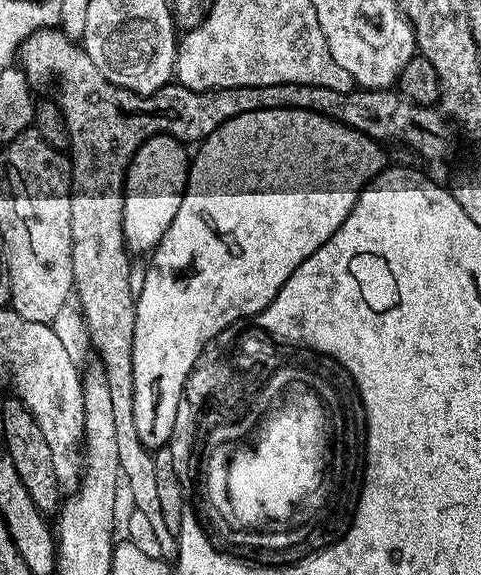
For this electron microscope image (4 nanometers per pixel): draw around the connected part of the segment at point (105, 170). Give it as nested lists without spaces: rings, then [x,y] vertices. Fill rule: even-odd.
[[[62,28],[54,30],[38,30],[33,32],[33,36],[29,36],[19,45],[19,53],[17,55],[18,65],[21,67],[24,76],[27,77],[27,83],[32,91],[44,90],[46,97],[57,104],[57,108],[61,108],[61,114],[65,116],[65,124],[69,132],[69,140],[71,141],[71,148],[69,151],[69,161],[71,163],[71,211],[73,212],[73,280],[75,281],[75,288],[73,291],[74,297],[79,297],[77,309],[83,316],[83,324],[87,327],[87,334],[91,338],[91,344],[94,353],[99,353],[97,358],[98,365],[102,366],[107,383],[109,384],[109,396],[113,399],[113,424],[117,424],[117,460],[119,461],[120,475],[125,479],[125,490],[131,493],[131,498],[134,509],[145,512],[145,517],[153,524],[153,529],[157,531],[157,540],[161,540],[164,544],[172,541],[173,532],[169,528],[165,528],[165,519],[161,513],[161,500],[157,493],[157,468],[155,467],[155,456],[149,447],[141,440],[141,436],[137,436],[137,424],[133,420],[133,324],[135,323],[135,299],[137,297],[136,291],[131,290],[131,262],[129,251],[127,248],[127,241],[123,235],[123,195],[127,185],[127,169],[131,166],[131,162],[135,158],[135,153],[143,147],[144,142],[148,142],[151,138],[160,136],[170,136],[179,139],[184,144],[202,143],[203,139],[207,138],[213,132],[217,132],[217,128],[221,128],[221,124],[225,124],[229,120],[233,120],[233,116],[245,116],[245,112],[261,112],[262,110],[308,110],[314,114],[320,114],[326,118],[331,118],[334,122],[339,122],[342,126],[353,128],[357,132],[361,132],[365,136],[375,139],[380,144],[387,142],[400,142],[403,146],[408,146],[411,150],[416,150],[423,158],[447,158],[451,154],[451,149],[455,146],[455,134],[457,138],[457,130],[449,121],[446,114],[442,110],[432,106],[422,106],[419,103],[413,103],[399,92],[398,89],[388,88],[385,90],[365,90],[356,88],[349,92],[333,92],[333,88],[320,88],[317,84],[257,84],[256,86],[238,86],[237,88],[221,88],[220,90],[190,90],[178,84],[168,84],[160,88],[155,94],[134,94],[132,90],[126,90],[120,86],[115,86],[111,83],[103,73],[97,68],[97,64],[93,64],[93,60],[89,60],[89,56],[83,51],[82,45],[76,39],[70,38]]]

